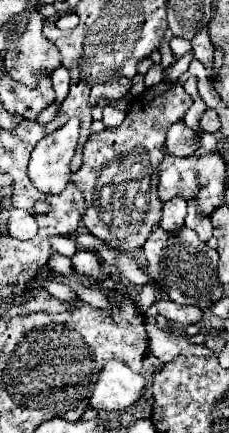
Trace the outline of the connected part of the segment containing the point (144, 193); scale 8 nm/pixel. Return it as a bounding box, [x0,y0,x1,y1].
[71,80,193,252]

